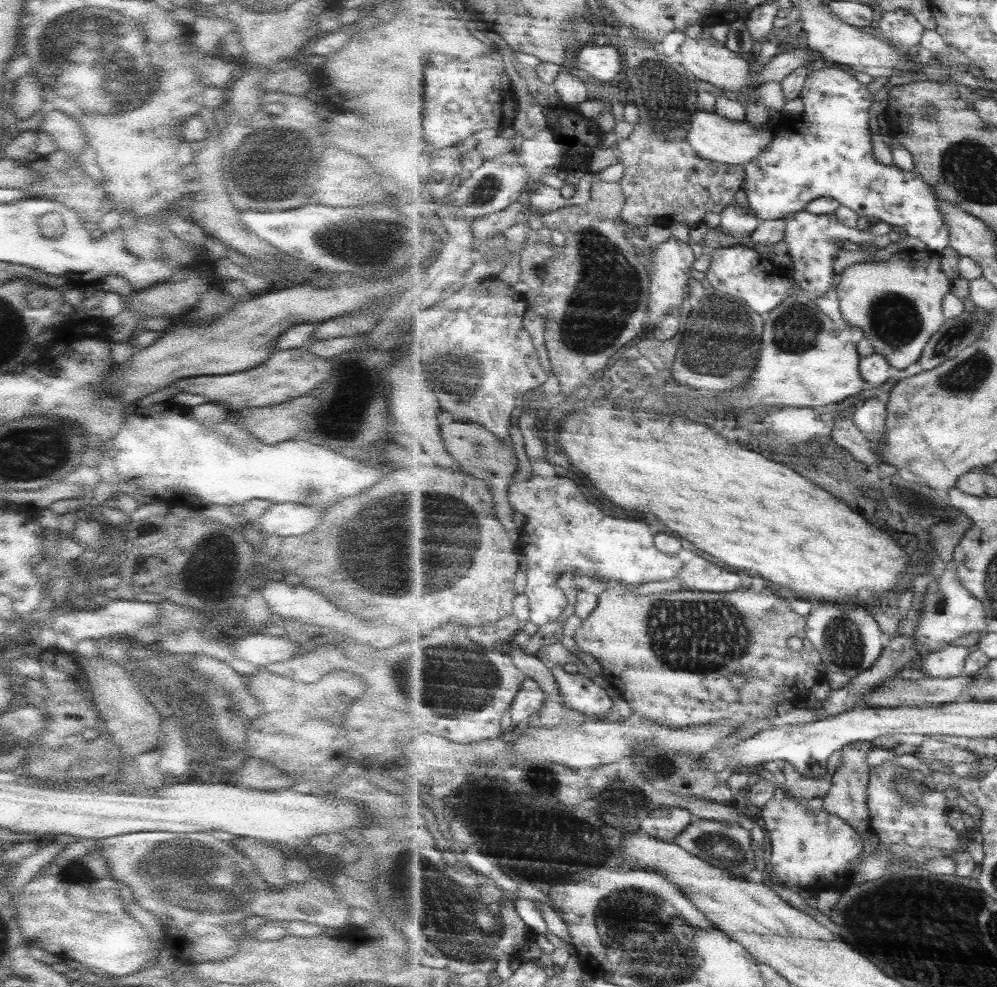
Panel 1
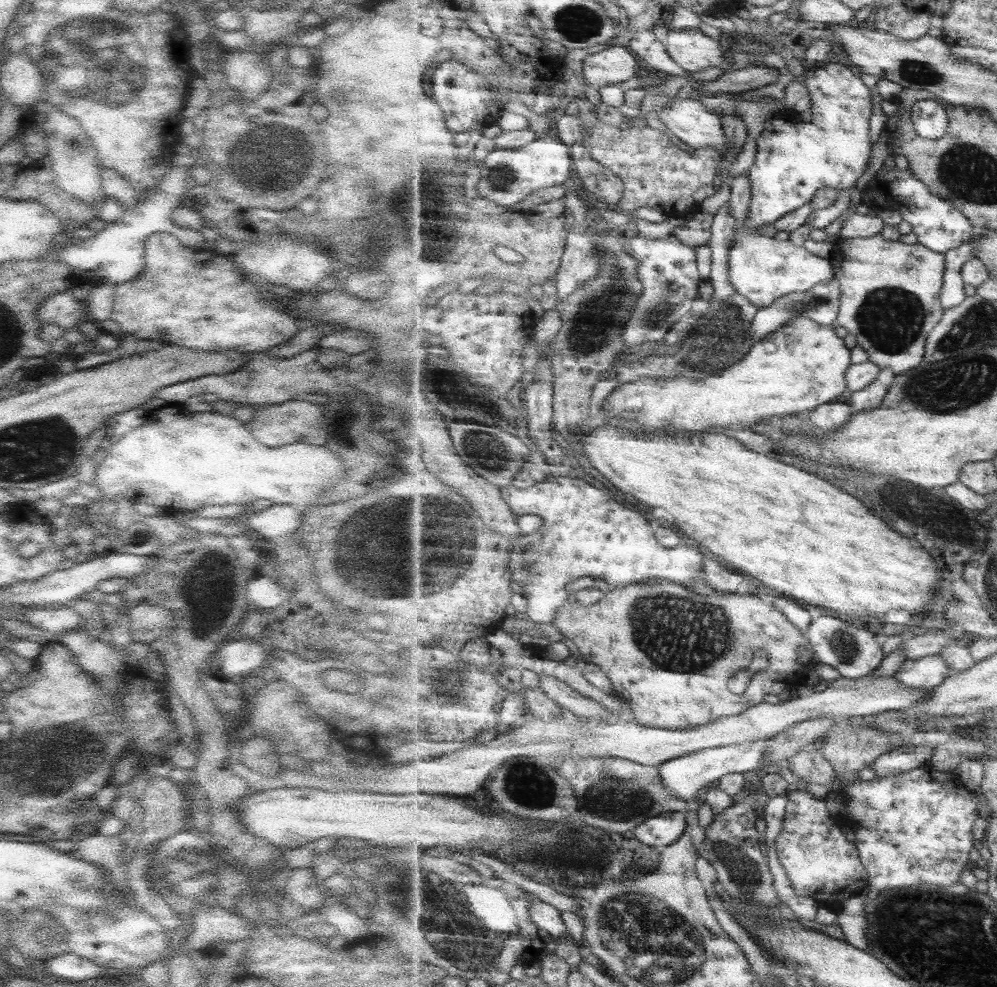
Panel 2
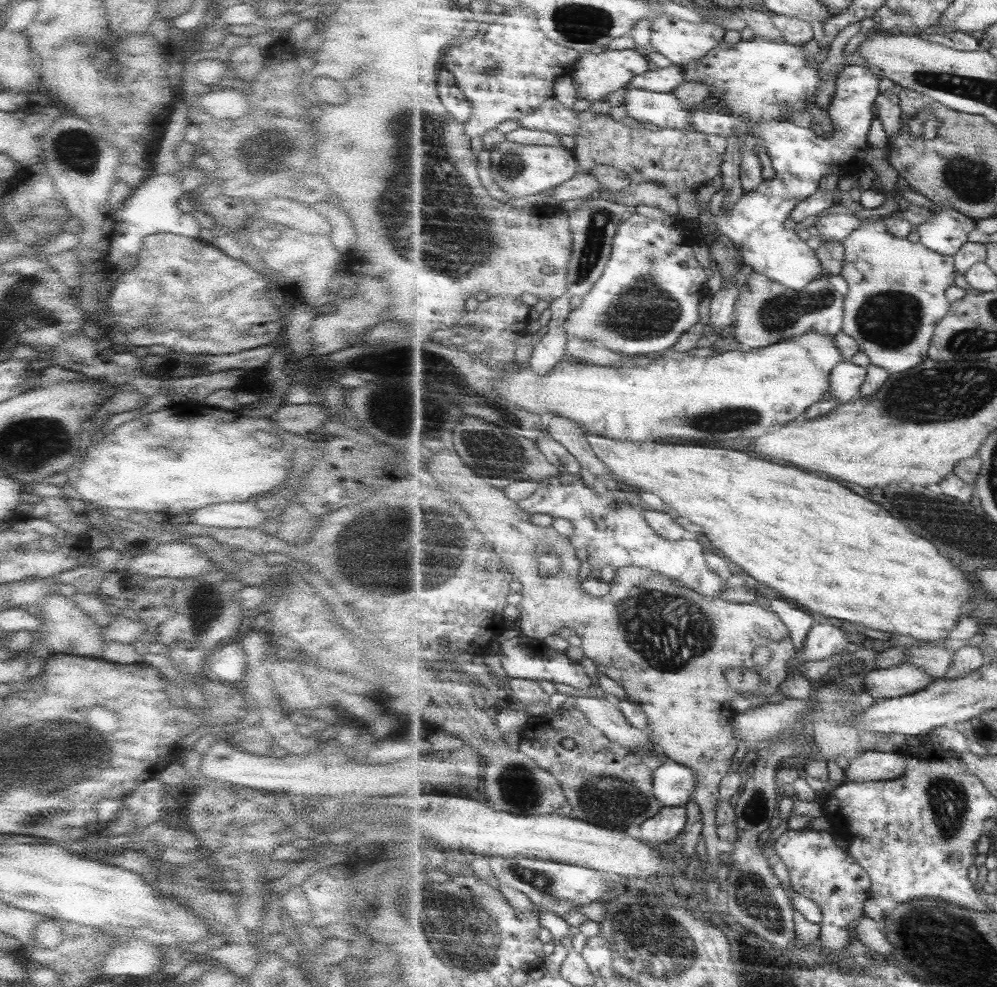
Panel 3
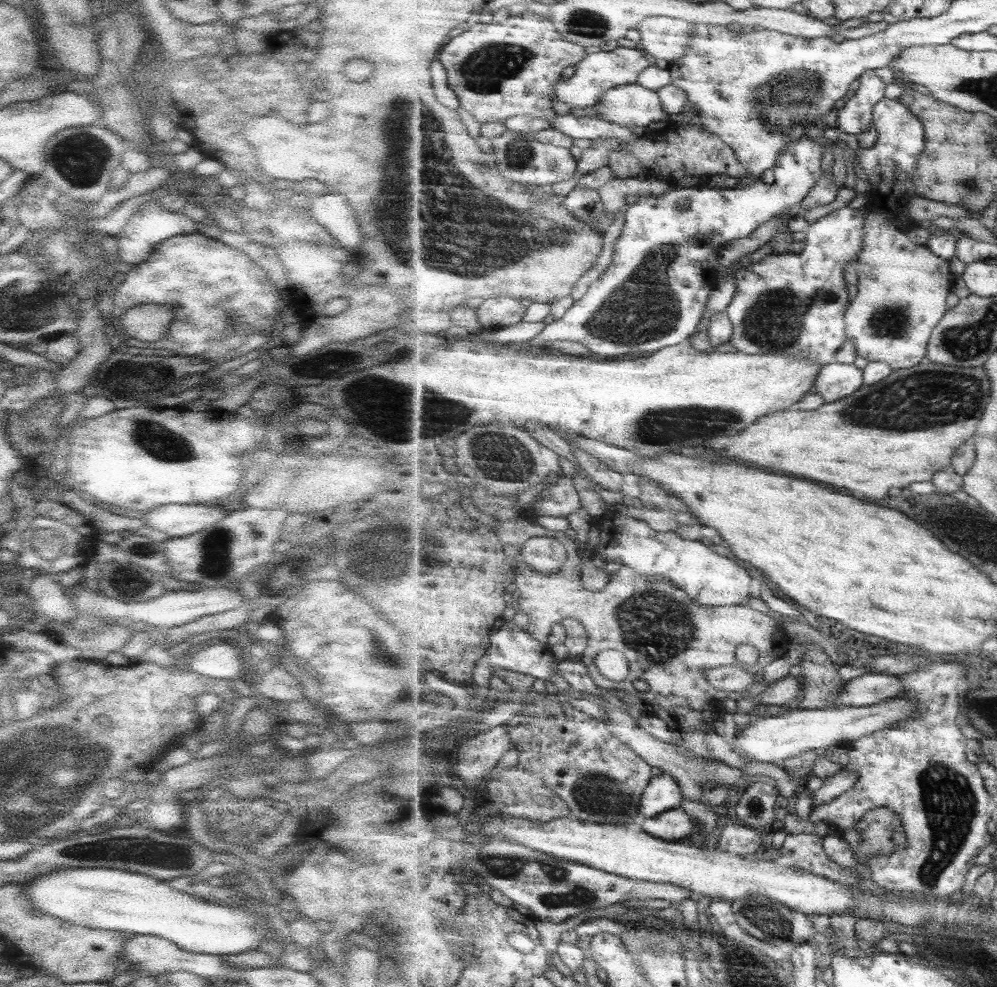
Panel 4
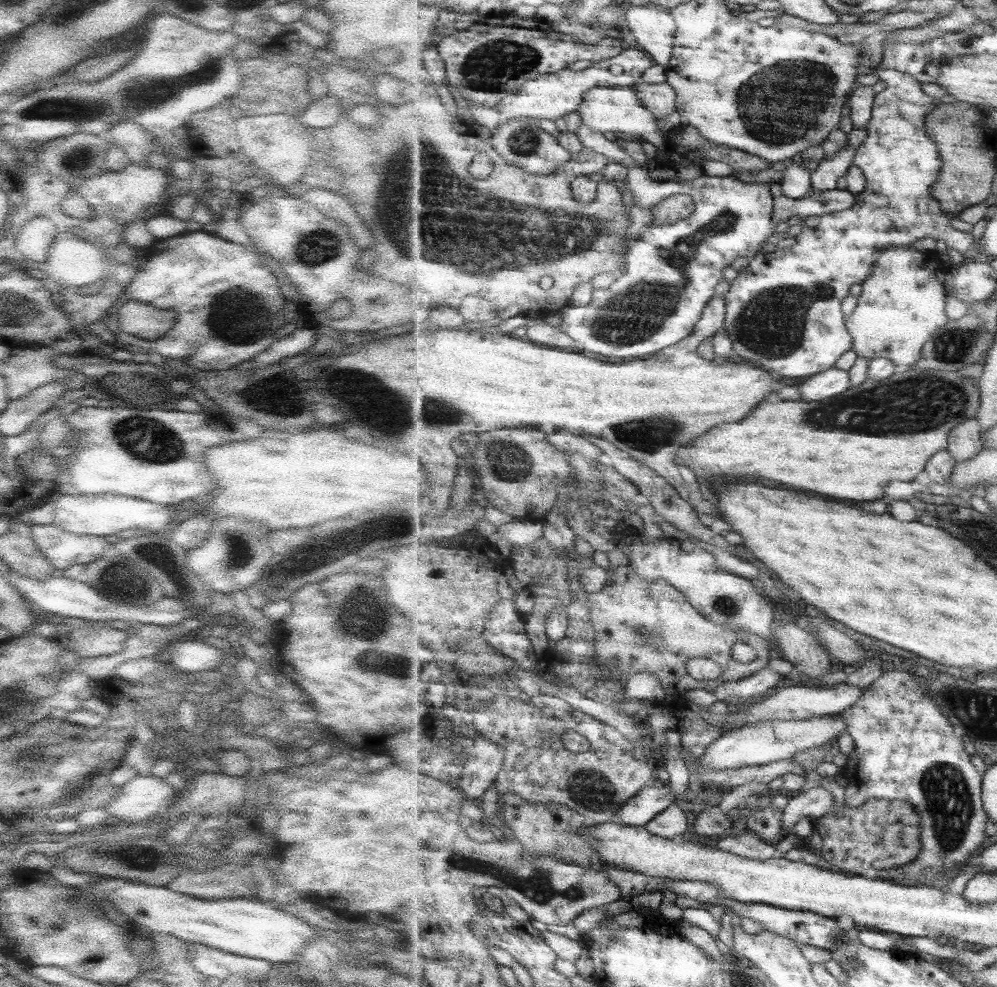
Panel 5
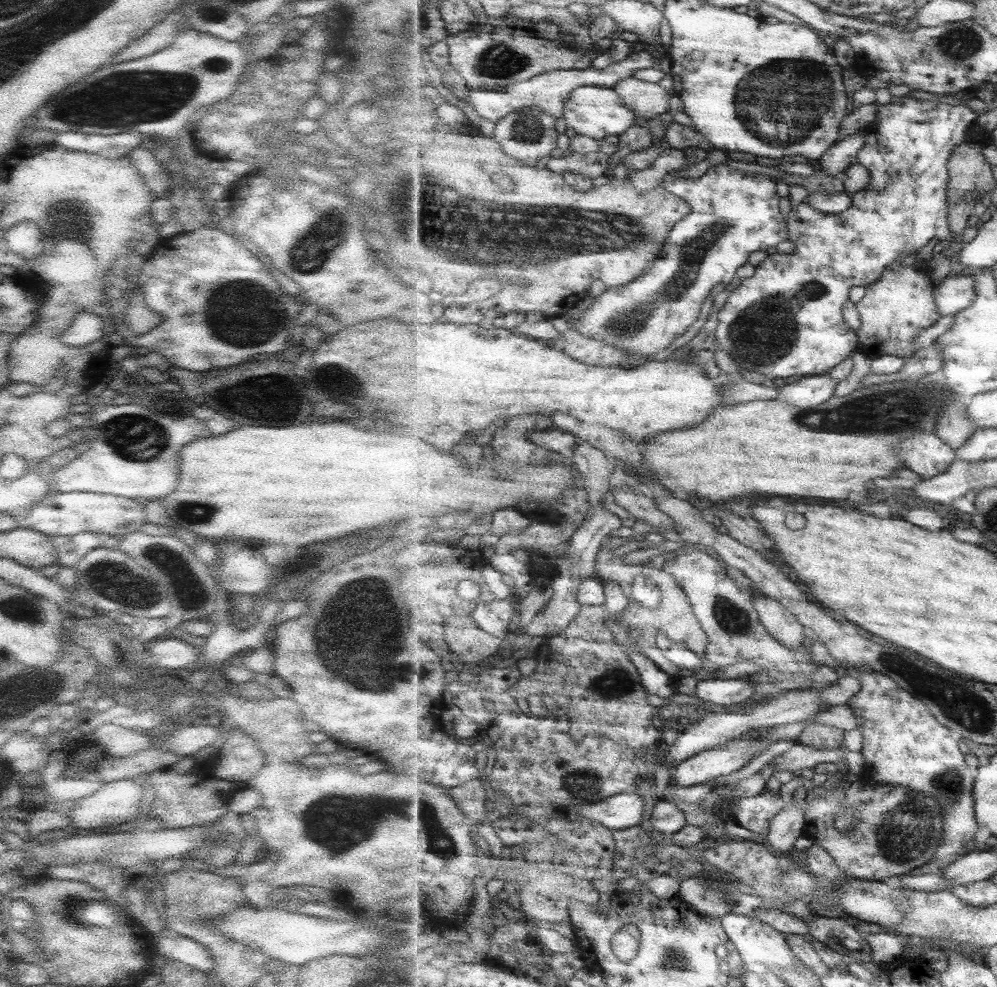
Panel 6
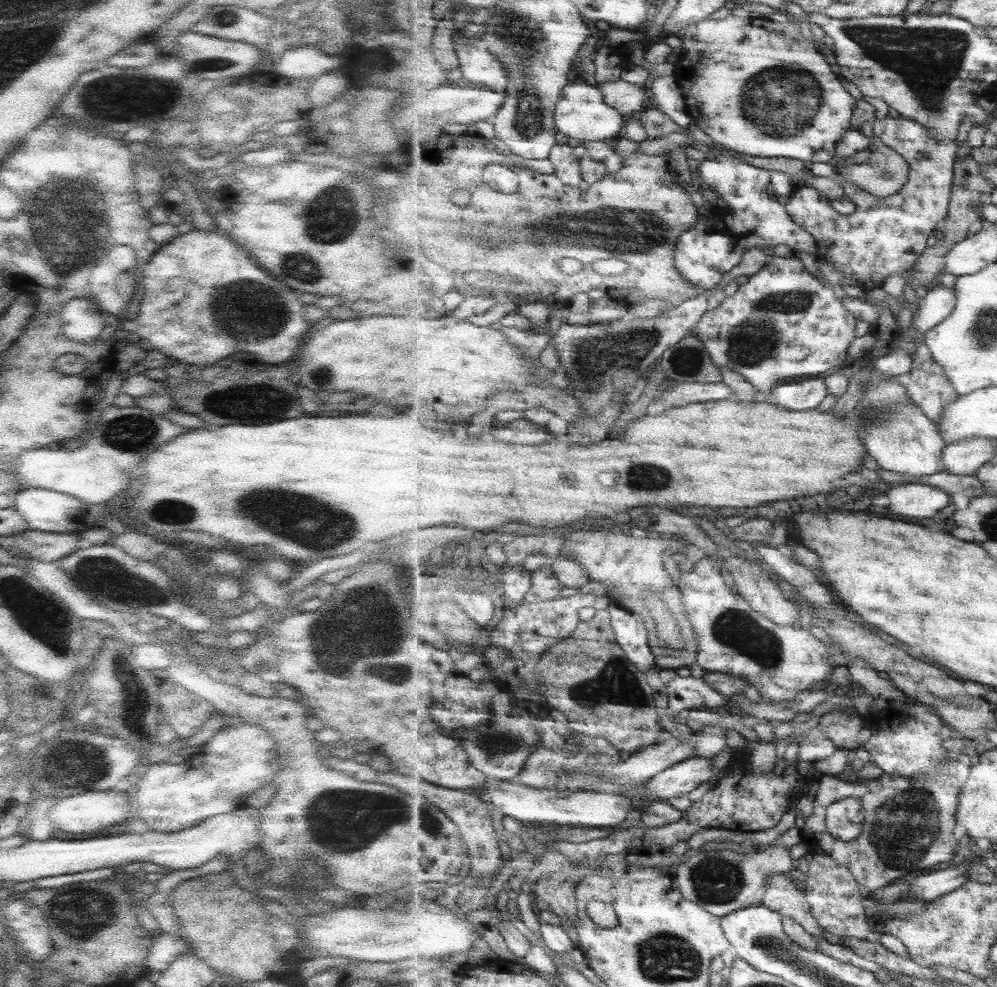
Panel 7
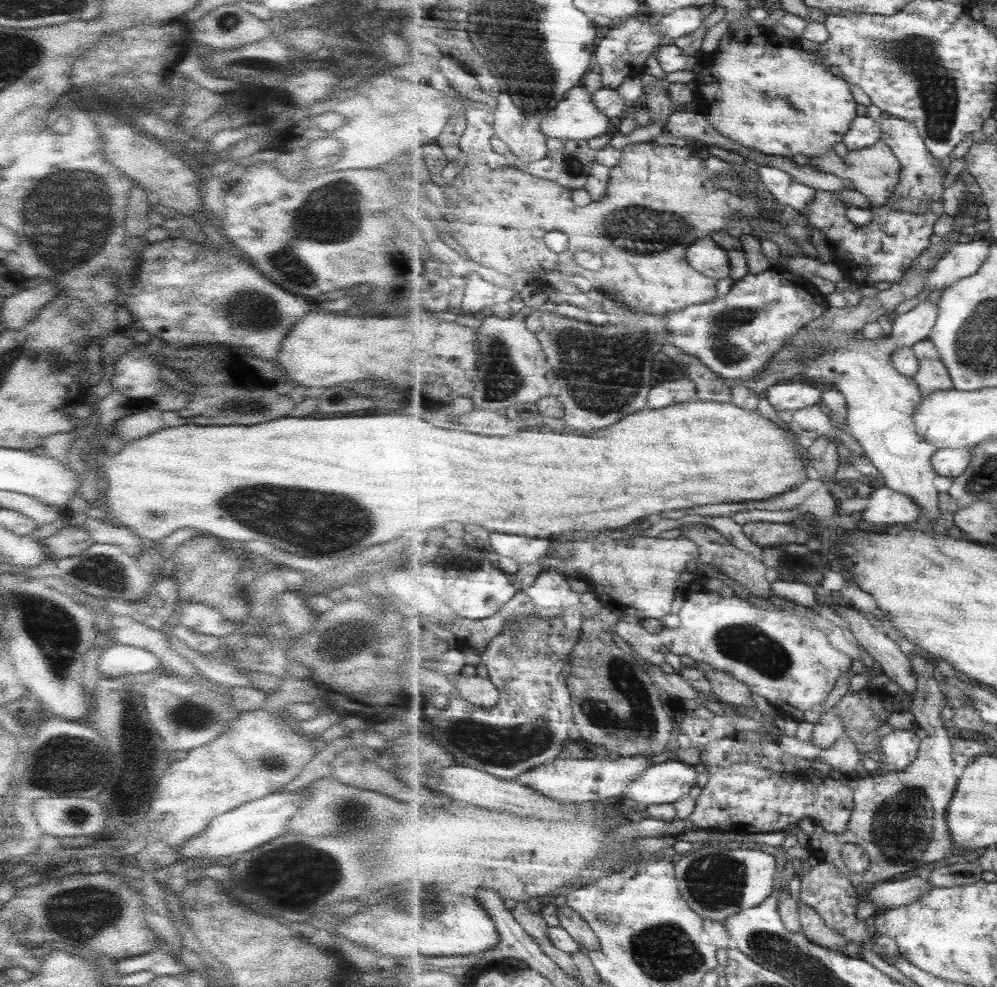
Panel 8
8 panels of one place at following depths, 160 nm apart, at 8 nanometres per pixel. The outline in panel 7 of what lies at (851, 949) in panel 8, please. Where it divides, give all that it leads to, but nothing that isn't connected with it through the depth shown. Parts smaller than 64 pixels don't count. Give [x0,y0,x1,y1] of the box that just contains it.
[762,874,825,938]

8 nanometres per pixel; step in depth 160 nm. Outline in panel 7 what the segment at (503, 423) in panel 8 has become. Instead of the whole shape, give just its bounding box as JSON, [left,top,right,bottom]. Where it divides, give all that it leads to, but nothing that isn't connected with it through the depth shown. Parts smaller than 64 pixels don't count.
[493,420,557,446]

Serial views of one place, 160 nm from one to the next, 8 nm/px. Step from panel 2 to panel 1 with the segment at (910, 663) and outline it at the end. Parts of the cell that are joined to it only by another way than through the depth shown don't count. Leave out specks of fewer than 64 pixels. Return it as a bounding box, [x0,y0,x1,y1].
[921,645,975,678]

